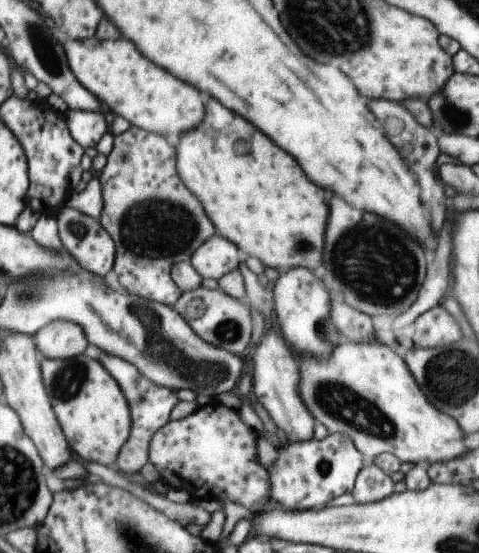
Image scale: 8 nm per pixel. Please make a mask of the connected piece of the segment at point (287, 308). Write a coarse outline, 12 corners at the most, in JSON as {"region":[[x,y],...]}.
{"region":[[296,266],[274,288],[275,319],[296,355],[347,341],[320,277]]}

